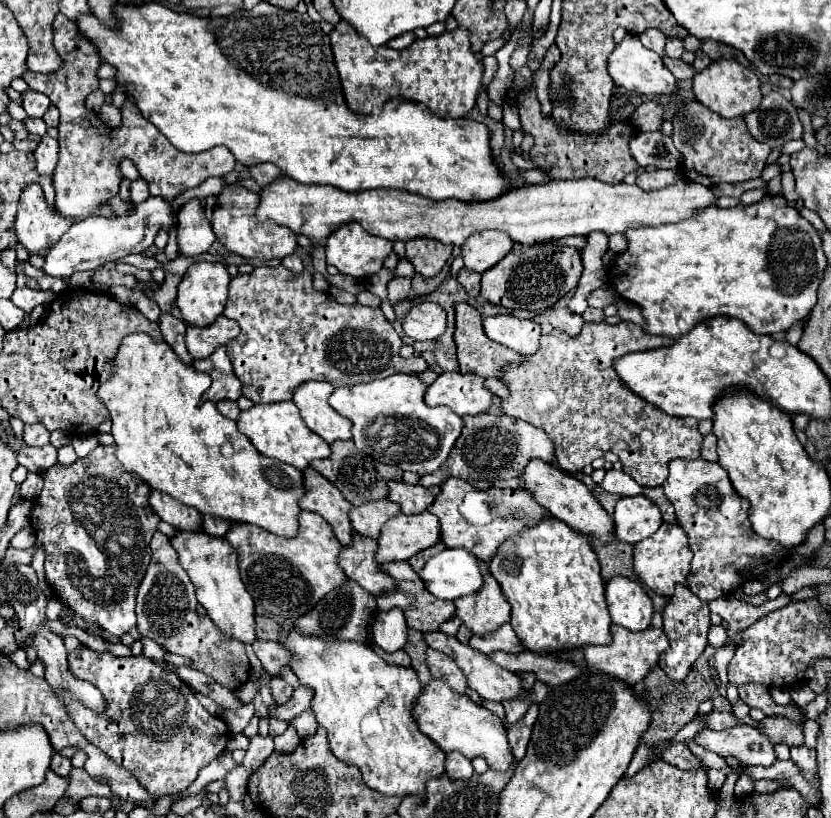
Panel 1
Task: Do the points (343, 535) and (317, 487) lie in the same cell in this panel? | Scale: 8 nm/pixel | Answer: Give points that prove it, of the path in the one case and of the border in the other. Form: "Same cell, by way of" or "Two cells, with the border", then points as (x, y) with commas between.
Same cell, by way of (332, 511)

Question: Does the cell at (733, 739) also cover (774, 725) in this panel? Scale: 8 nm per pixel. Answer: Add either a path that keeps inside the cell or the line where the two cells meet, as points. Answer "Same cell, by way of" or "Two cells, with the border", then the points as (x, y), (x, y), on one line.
Two cells, with the border (760, 729), (760, 731), (763, 734), (765, 734), (765, 736), (767, 736), (767, 738), (769, 738), (769, 740), (774, 745)

